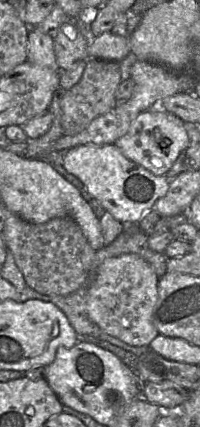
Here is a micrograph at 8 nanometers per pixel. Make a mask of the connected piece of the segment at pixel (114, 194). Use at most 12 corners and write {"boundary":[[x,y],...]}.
{"boundary":[[114,144],[62,164],[107,212],[137,223],[170,185]]}

